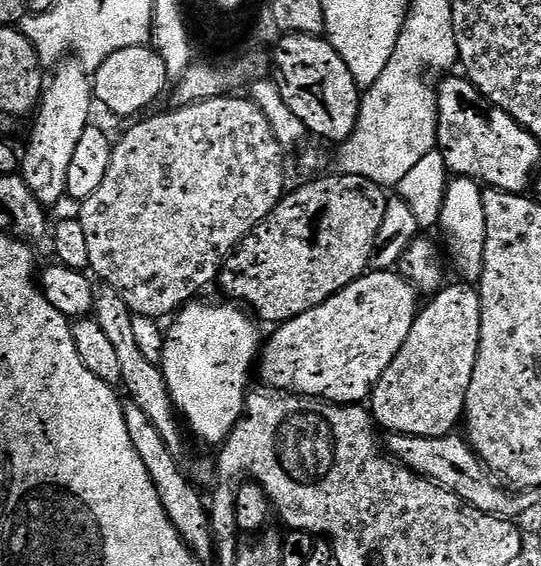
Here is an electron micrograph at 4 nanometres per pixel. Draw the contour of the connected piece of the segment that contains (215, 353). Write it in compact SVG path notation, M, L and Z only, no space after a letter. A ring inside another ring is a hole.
M193 300L171 318L172 326L167 326L164 338L162 368L172 396L172 404L175 405L177 414L186 422L190 433L192 428L192 433L198 440L220 447L228 437L228 432L244 415L244 398L250 389L248 372L251 369L253 372L254 362L262 348L262 336L256 330L257 322L243 308L232 303L207 305L200 300Z

